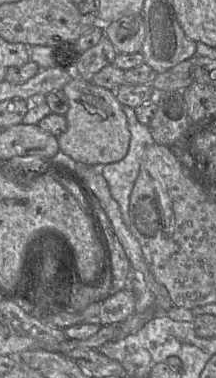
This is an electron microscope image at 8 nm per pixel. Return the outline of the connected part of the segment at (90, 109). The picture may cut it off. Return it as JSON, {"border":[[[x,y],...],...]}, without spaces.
{"border":[[[74,74],[62,91],[68,98],[69,109],[65,115],[67,129],[57,137],[61,159],[90,166],[121,161],[128,153],[131,135],[123,105],[117,100],[115,92]]]}

